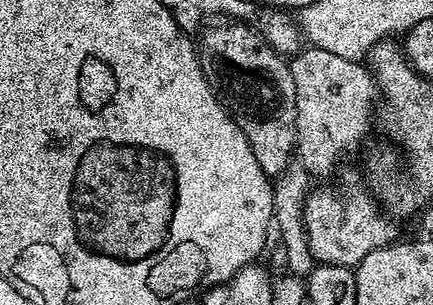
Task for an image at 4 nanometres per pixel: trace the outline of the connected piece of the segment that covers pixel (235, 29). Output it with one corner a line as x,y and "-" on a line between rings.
232,20
227,24
213,26
216,26
213,30
203,31
204,39
198,42
202,72
216,91
217,98
228,109
234,124
242,128
242,136
246,136
250,152
254,152
254,160
258,160
258,168
262,168
262,172
269,176
280,175
288,163
293,161
296,152
296,93
291,65
278,51
270,48
259,30
251,25

